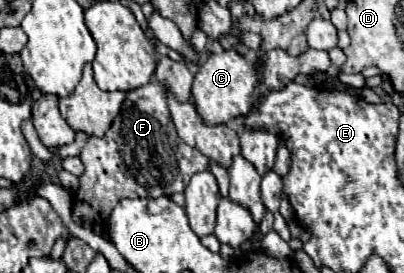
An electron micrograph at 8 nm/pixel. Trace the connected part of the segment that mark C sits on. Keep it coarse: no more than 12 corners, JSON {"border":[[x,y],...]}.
{"border":[[236,50],[210,54],[192,102],[206,124],[252,110],[256,68]]}

